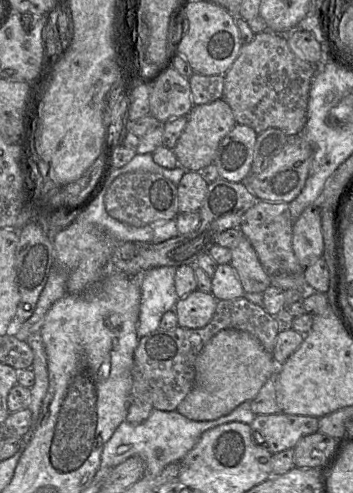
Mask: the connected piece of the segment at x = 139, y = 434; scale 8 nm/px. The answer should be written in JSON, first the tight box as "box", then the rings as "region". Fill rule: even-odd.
{"box":[99,401,256,477],"region":[[[245,401],[230,414],[211,421],[193,421],[176,410],[161,411],[154,408],[150,416],[141,424],[133,425],[125,420],[116,428],[103,446],[99,468],[114,468],[132,456],[139,456],[145,463],[144,476],[155,477],[167,465],[179,463],[195,447],[205,431],[230,422],[250,425],[255,417],[256,415],[251,410],[251,401]],[[157,450],[161,450],[159,457]]]}

